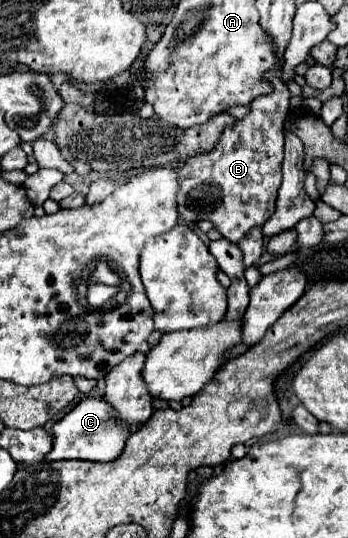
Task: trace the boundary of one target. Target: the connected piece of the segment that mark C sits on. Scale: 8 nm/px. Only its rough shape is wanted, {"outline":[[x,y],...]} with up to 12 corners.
{"outline":[[86,397],[52,427],[48,461],[110,463],[126,445],[104,397]]}

